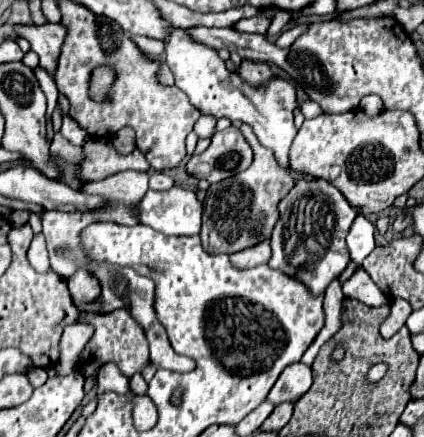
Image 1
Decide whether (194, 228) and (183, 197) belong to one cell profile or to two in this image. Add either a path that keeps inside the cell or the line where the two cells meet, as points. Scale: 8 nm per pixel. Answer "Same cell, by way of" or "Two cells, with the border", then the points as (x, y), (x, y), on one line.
Same cell, by way of (180, 218)

